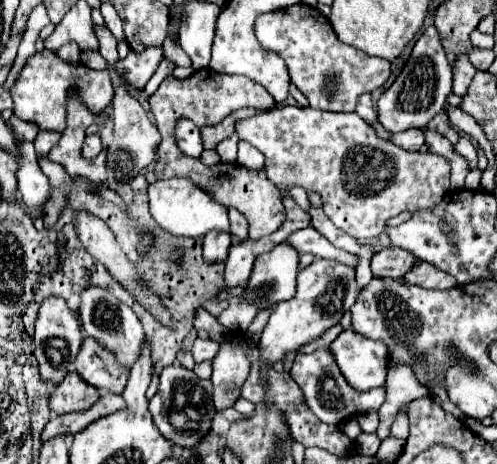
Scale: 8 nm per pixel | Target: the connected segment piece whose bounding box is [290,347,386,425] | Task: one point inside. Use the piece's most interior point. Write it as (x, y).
(330, 398)

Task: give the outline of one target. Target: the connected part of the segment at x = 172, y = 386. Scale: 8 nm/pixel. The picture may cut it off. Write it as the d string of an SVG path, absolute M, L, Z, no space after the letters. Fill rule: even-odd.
M168 365L160 373L158 393L150 399L150 413L158 431L172 443L180 447L192 447L204 433L210 431L212 417L216 413L212 403L212 381L198 379L190 369L182 365Z

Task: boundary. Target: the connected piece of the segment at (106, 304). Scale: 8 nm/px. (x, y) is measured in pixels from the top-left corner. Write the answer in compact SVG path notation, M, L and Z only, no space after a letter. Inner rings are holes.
M88 285L80 293L80 321L82 321L86 335L96 337L108 349L116 349L116 355L126 365L132 365L132 361L136 361L136 357L140 355L140 339L144 339L142 325L136 313L128 305L118 301L110 291L96 287L96 285Z

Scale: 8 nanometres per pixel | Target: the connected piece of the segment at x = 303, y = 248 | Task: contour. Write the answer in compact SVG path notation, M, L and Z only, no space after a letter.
M306 227L302 231L292 233L292 237L288 237L288 243L296 247L298 253L312 253L316 257L338 259L338 261L344 261L346 265L356 267L356 257L348 257L348 253L336 249L328 239L320 237L320 233L314 227Z

